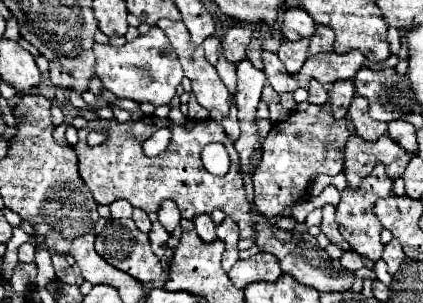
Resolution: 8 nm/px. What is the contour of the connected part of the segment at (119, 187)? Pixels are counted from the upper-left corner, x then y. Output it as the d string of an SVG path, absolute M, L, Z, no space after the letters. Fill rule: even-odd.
M142 117L142 119L130 119L126 123L118 123L116 119L100 119L100 121L90 121L86 127L78 129L80 143L74 147L80 163L80 177L92 191L96 203L100 205L110 205L116 199L126 199L134 207L146 211L146 213L156 213L160 207L160 201L172 199L178 203L182 217L192 219L194 215L200 213L212 213L214 209L222 209L230 219L240 225L240 237L242 239L252 239L254 237L254 221L250 217L250 205L244 197L244 185L238 173L238 151L234 149L234 143L230 143L224 135L222 125L216 121L186 121L186 123L172 123L170 119L154 119ZM168 127L172 131L170 143L164 153L156 157L146 157L142 151L142 143L154 135L156 129ZM88 131L108 131L108 139L98 145L90 147L86 143ZM208 143L224 143L228 155L230 155L230 169L224 177L210 175L200 159L200 153L204 145Z

